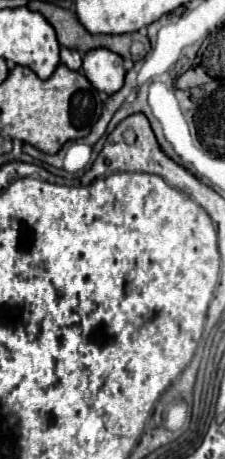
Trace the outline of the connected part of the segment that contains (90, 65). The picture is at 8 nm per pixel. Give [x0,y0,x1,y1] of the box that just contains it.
[83,49,125,95]

